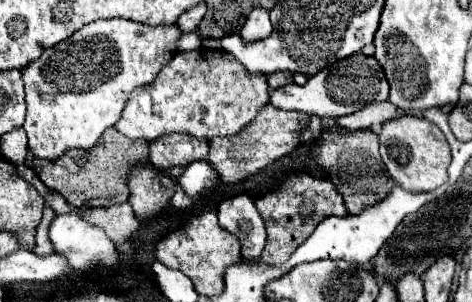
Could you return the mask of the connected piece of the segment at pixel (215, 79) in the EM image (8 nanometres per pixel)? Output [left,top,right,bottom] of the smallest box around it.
[116,47,270,141]

